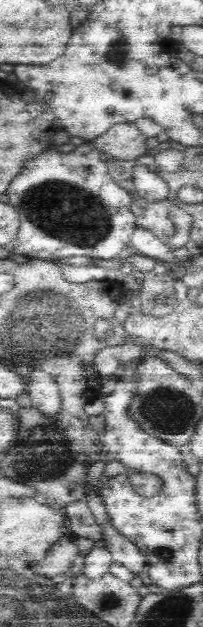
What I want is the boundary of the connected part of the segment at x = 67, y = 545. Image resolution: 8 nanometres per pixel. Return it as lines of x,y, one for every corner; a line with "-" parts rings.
65,533
46,550
42,559
31,562
28,568
33,574
45,576
45,578
54,578
70,570
78,554
78,546

